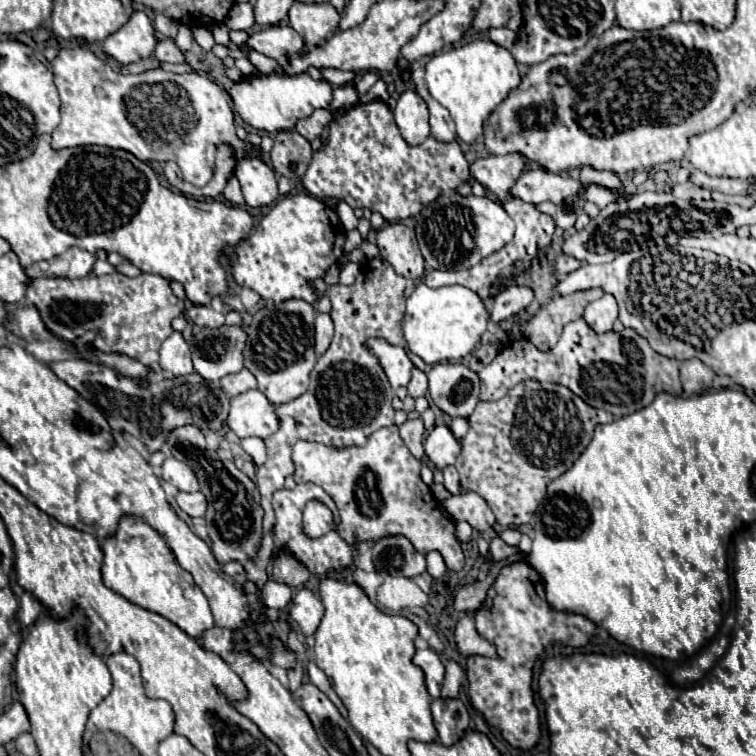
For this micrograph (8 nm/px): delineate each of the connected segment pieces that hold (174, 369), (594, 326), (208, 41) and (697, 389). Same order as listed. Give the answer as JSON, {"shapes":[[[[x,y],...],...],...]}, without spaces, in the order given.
{"shapes":[[[[173,332],[161,344],[161,350],[159,350],[159,366],[165,372],[171,372],[173,376],[181,376],[181,374],[191,374],[193,372],[189,344],[183,340],[181,332]]],[[[603,294],[599,300],[591,302],[585,308],[583,314],[585,322],[589,324],[591,330],[595,330],[597,334],[605,334],[613,328],[613,322],[617,320],[617,302],[611,294]]],[[[193,28],[193,38],[199,42],[199,46],[203,50],[213,50],[213,46],[215,46],[215,40],[213,40],[211,32],[205,30],[205,28]]],[[[697,358],[685,360],[685,362],[681,362],[679,370],[681,370],[681,382],[683,382],[685,396],[703,394],[703,392],[711,390],[715,372],[709,366],[705,366],[701,360],[697,360]]]]}

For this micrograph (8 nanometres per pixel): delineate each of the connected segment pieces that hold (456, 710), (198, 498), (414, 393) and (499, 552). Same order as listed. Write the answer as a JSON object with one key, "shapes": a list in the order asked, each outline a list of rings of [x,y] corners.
{"shapes":[[[[437,698],[431,712],[441,744],[453,744],[469,728],[469,712],[459,698]]],[[[179,492],[177,494],[177,504],[183,512],[187,512],[189,516],[203,516],[207,510],[207,500],[201,492]]],[[[413,368],[413,378],[411,378],[411,382],[409,382],[409,386],[407,386],[407,390],[409,390],[409,396],[411,398],[421,398],[421,396],[427,396],[427,376],[421,372],[421,370],[417,370],[417,368]]],[[[499,536],[493,538],[489,544],[489,554],[491,554],[493,560],[503,560],[503,558],[515,554],[515,552],[519,552],[519,548],[511,548],[511,546],[507,546]]]]}

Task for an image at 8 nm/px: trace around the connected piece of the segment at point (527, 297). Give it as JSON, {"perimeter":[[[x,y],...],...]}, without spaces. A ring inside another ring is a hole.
{"perimeter":[[[511,284],[505,292],[497,294],[493,298],[493,310],[491,310],[491,320],[495,324],[517,316],[521,310],[525,310],[533,300],[533,292],[525,286]]]}

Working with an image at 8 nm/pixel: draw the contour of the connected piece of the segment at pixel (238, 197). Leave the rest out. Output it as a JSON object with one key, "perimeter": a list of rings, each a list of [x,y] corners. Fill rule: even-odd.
{"perimeter":[[[229,178],[225,190],[223,190],[223,196],[231,202],[231,204],[237,204],[237,206],[243,206],[243,194],[241,194],[241,188],[239,188],[239,182],[237,178]]]}

